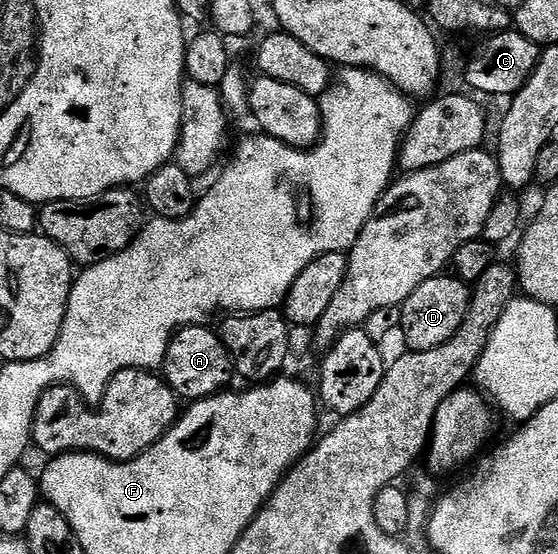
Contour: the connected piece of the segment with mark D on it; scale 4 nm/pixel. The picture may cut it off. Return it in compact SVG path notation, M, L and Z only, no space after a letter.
M441 274L424 280L410 298L400 305L399 331L404 332L407 347L414 352L434 350L434 346L442 346L442 342L450 342L454 334L458 334L458 326L462 326L462 318L466 318L466 310L472 297L471 287L455 274Z

